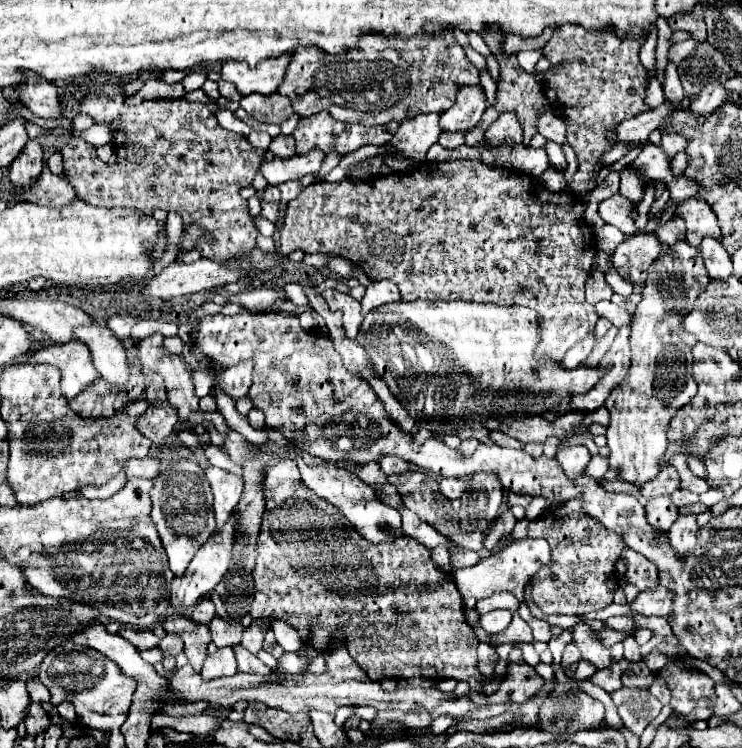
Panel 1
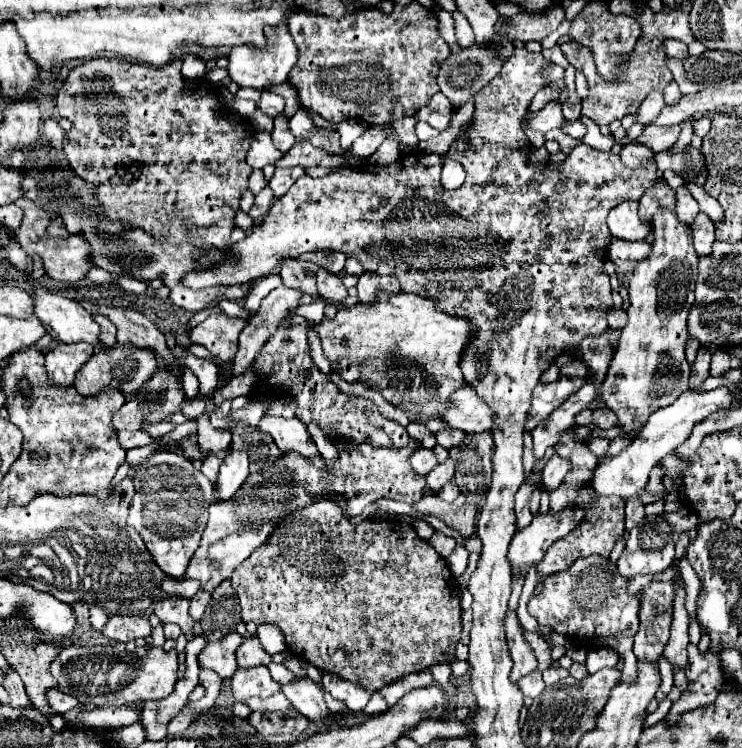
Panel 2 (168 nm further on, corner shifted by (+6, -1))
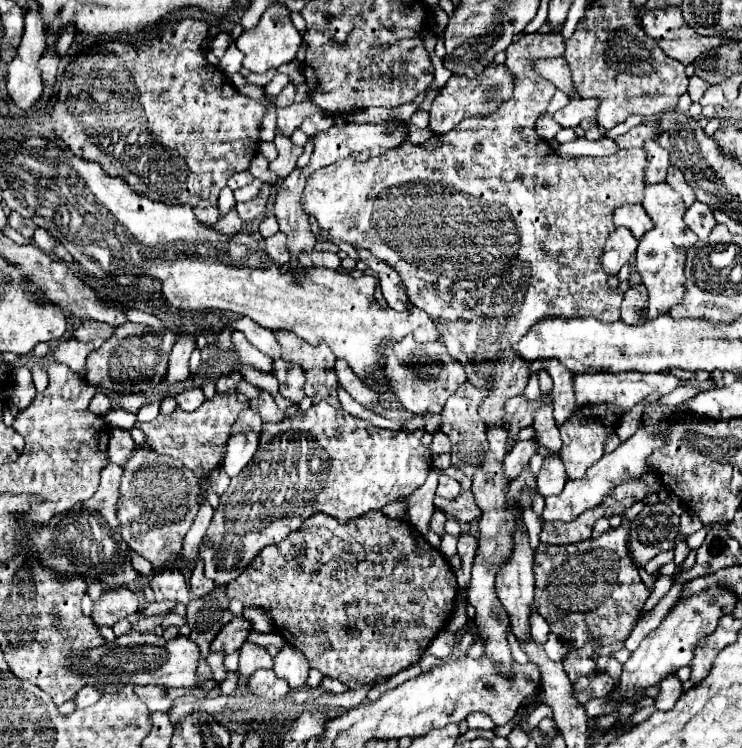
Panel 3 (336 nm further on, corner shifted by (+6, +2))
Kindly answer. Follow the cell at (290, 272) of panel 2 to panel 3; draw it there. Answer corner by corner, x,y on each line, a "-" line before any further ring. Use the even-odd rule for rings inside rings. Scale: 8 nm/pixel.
276,232
274,236
266,238
266,252
270,254
270,258
272,258
278,266
288,264
290,256
288,256
288,250
286,250
286,234

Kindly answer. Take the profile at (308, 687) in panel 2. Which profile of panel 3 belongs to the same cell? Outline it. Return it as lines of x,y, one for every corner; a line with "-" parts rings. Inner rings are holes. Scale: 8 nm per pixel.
286,644
274,658
276,676
286,680
292,690
298,690
306,684
308,670
310,666
308,666
308,660
304,660
304,654
296,652
296,648
292,648
290,644

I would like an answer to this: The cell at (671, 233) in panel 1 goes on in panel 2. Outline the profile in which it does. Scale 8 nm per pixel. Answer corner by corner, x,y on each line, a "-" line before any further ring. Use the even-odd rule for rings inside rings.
656,179
654,187
648,187
648,191
644,191
644,195
638,201
638,205
640,205
638,207
640,219
650,223
652,215
656,213
658,207
674,209
674,191
668,187
668,183
664,179

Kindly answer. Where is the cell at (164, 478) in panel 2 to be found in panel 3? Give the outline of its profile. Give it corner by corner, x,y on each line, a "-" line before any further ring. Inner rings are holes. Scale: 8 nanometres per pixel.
140,448
126,462
120,482
118,520
122,540
154,568
166,568
174,558
182,556
182,540
190,530
202,500
196,474
180,460
162,456
150,448

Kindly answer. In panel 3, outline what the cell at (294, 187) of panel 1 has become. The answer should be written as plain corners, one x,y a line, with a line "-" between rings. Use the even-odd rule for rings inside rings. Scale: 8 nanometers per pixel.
276,136
274,144
278,150
278,158
270,162
270,170
278,176
278,180
284,180
290,172
296,170
296,160
302,154
302,148
294,146
286,136

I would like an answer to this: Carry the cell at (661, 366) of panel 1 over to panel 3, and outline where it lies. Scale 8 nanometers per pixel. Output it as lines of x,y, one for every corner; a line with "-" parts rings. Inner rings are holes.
652,184
644,188
644,210
654,222
654,228
646,232
636,248
634,258
634,270
642,276
642,286
648,290
648,308
642,310
642,318
654,320
662,314
668,314
674,304
680,304
686,294
686,276
684,276
684,264
686,264
686,252
696,244
694,232
684,224
684,202
680,200
680,194
668,184

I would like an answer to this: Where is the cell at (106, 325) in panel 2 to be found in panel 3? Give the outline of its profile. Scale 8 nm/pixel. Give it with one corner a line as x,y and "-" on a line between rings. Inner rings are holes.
82,320
80,326
72,330
72,336
84,342
92,342
92,344
104,344
112,334
114,334
112,326
96,322
96,320

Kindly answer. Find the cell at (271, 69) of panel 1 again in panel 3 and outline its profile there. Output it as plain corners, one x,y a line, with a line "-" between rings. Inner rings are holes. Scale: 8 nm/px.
272,4
270,8
266,8
260,22
252,30
244,30
236,40
238,50
244,54
242,66
248,68
250,72
256,72
256,74
264,74
270,68
278,68
282,64
292,62
296,58
300,44
302,44
302,36
294,28
294,24
290,22
288,8
284,4

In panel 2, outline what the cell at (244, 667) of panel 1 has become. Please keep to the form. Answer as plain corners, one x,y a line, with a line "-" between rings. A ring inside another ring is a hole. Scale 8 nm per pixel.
268,667
238,669
232,677
232,695
236,701
246,701
248,697
270,697
280,691
280,683
270,677

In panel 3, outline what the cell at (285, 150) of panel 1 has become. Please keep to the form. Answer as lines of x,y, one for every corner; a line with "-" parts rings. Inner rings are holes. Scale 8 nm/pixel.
312,100
300,104
294,102
286,108
278,108
278,130
284,136
292,136
292,132
302,124
302,120
314,112
318,112
318,108
316,104
312,104

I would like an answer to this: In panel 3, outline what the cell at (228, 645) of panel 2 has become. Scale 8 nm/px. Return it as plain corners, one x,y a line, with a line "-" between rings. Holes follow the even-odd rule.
232,618
232,622
226,624
216,634
216,638
210,644
210,650
216,652
216,654
218,652
222,652
222,654
238,652
242,648
242,644
246,642
250,628
252,628
252,624
246,618

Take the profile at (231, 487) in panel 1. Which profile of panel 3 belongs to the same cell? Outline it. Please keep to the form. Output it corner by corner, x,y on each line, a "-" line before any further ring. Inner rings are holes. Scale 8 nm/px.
246,432
246,434
234,434
228,440
226,456
224,456
224,470
230,478
240,474
244,466
252,460
256,448
258,448
258,432

